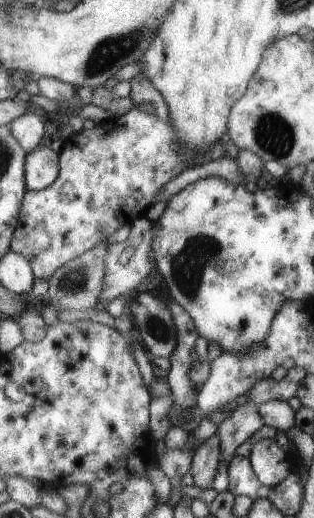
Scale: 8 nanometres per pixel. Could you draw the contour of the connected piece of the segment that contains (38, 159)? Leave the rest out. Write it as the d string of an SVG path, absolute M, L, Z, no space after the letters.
M38 147L27 155L25 179L27 191L44 190L56 182L61 171L60 152Z

